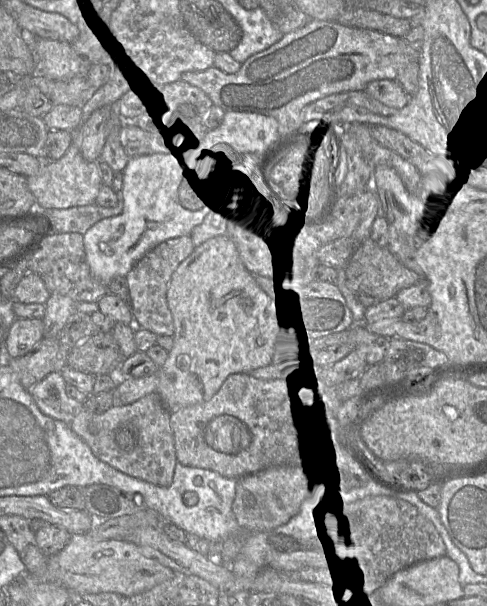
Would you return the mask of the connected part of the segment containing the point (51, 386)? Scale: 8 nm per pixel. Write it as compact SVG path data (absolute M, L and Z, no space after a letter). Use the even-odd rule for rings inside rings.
M60 372L48 374L29 391L41 412L51 418L64 422L91 449L93 455L115 469L156 486L168 487L172 484L177 463L174 436L170 425L170 412L158 393L148 394L132 404L112 406L101 414L87 410L83 403L66 394L66 382Z

